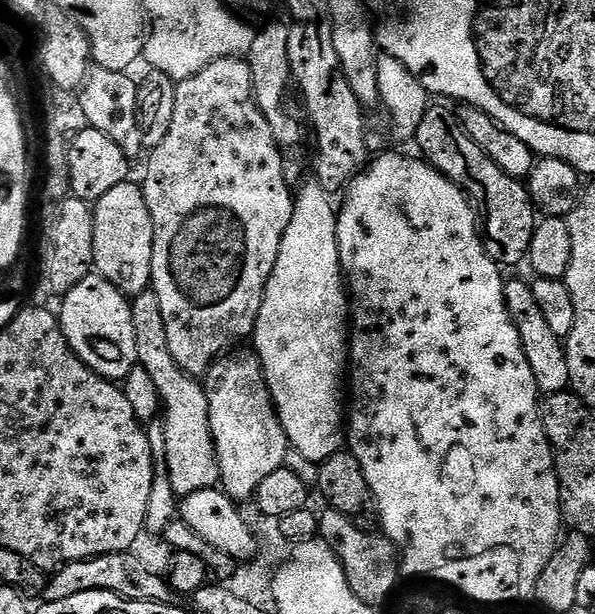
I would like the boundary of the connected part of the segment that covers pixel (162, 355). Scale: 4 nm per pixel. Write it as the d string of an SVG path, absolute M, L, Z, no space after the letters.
M153 290L142 292L132 300L132 322L136 326L136 350L138 351L138 363L156 382L156 390L162 399L164 420L166 416L166 461L168 462L168 474L172 482L172 490L175 496L185 498L194 492L205 488L215 487L219 483L218 455L214 449L214 439L210 429L208 418L208 398L205 387L195 377L179 366L176 358L172 358L172 350L168 350L168 330L164 326L164 314L160 314L160 298L156 298Z

